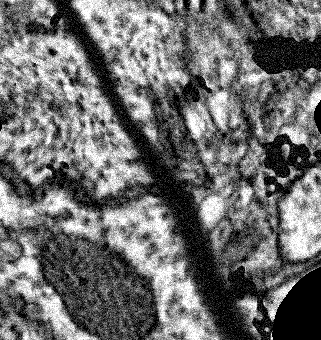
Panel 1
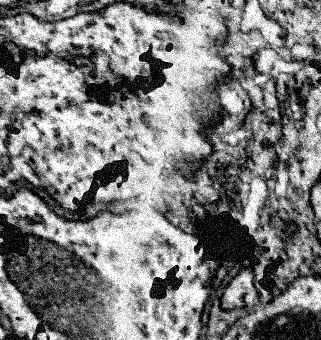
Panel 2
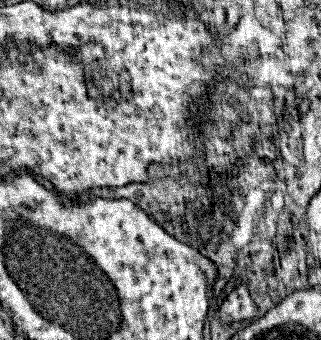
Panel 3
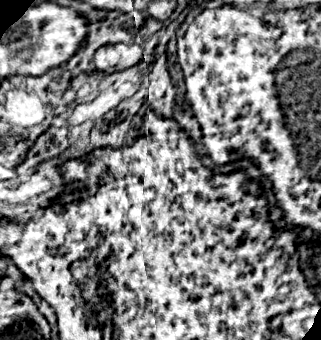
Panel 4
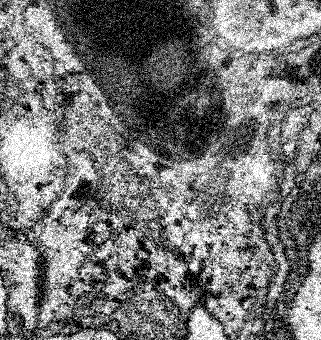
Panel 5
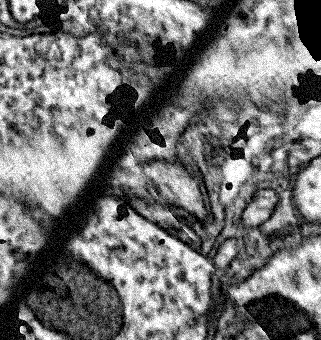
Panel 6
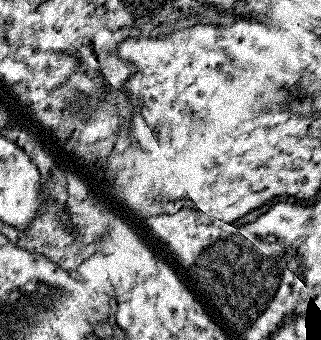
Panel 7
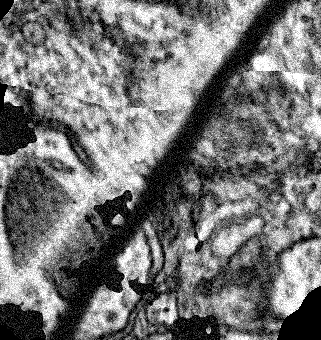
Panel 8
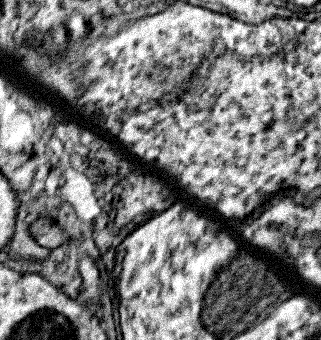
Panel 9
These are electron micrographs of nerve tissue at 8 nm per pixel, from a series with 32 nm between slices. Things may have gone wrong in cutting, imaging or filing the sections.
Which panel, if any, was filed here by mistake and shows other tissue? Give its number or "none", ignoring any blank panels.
5

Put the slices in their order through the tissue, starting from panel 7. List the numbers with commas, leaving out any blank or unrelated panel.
7, 8, 3, 2, 1, 9, 6, 4

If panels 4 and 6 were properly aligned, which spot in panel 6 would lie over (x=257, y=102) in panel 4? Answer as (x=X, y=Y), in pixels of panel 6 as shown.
(x=116, y=266)

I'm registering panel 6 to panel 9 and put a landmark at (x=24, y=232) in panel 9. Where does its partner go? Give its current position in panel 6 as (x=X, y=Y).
(x=280, y=203)

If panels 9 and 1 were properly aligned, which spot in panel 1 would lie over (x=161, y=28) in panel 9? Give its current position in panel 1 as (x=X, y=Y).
(x=127, y=8)

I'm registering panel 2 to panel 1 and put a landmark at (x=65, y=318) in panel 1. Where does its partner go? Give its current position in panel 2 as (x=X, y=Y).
(x=26, y=314)

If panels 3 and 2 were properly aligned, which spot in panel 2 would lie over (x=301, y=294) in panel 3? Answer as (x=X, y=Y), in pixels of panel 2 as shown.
(x=308, y=282)

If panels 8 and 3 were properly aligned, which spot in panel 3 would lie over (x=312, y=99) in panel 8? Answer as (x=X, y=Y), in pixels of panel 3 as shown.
(x=261, y=49)

